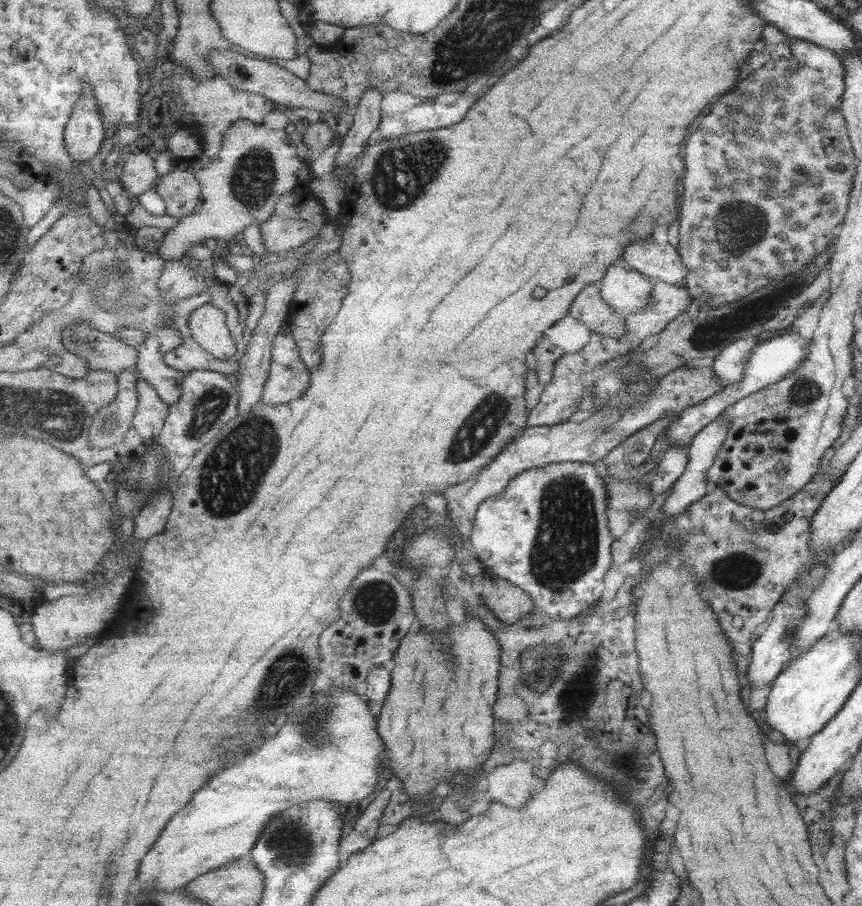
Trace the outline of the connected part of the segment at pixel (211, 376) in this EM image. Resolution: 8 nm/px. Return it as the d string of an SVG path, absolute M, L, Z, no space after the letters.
M205 369L186 373L180 400L170 406L166 426L156 442L167 454L194 458L219 431L239 416L239 400L237 387L233 387L222 372Z

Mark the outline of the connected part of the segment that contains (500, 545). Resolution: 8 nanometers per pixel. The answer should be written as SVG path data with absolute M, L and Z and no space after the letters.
M563 462L561 464L549 464L546 467L539 467L523 472L519 476L515 476L507 485L507 488L494 497L489 497L484 500L478 508L477 520L473 533L468 542L473 551L476 552L481 564L490 569L499 578L510 580L515 586L520 586L526 590L534 598L534 606L538 610L542 610L549 616L549 619L561 620L574 618L577 614L581 614L583 610L587 610L591 606L591 602L599 600L605 592L605 574L609 572L609 568L613 566L613 558L611 558L611 550L613 550L613 536L609 530L609 520L607 520L608 509L608 492L606 489L606 476L601 476L597 472L597 468L590 462Z

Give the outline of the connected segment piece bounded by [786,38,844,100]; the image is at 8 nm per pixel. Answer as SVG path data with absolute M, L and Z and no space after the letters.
M790 38L786 44L793 58L820 72L823 84L834 97L840 100L843 94L844 70L839 58L831 54L829 50L809 44L809 42Z

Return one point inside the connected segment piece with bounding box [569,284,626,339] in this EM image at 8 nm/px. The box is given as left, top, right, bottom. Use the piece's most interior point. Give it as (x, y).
(589, 306)

